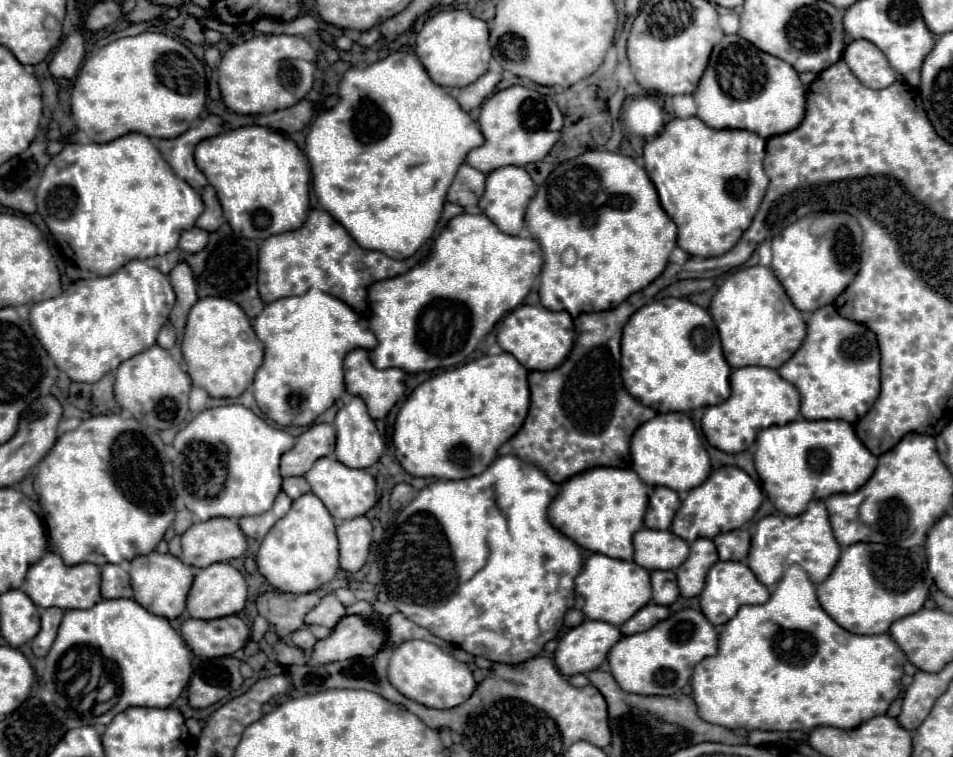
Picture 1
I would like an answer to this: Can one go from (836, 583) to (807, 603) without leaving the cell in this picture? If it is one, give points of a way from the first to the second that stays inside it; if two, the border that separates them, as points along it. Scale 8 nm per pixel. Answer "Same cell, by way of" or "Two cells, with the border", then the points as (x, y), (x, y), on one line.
Two cells, with the border (816, 585), (817, 598), (824, 611), (827, 611), (828, 615), (831, 615), (832, 619), (835, 619), (836, 623), (840, 624), (840, 627), (858, 635)

